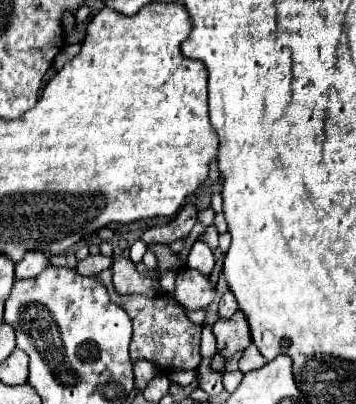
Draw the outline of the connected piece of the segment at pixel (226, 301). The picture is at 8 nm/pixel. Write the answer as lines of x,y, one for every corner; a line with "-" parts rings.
226,291
218,303
218,317
220,319
228,319
238,311
238,303
234,299
234,295
230,291

